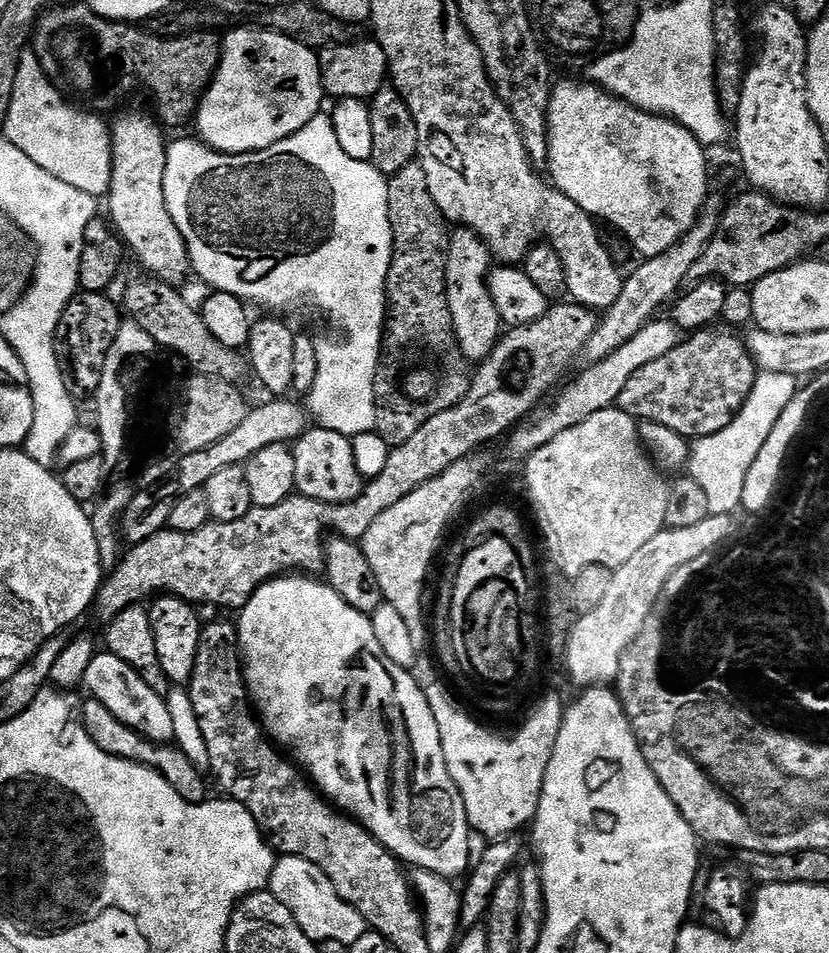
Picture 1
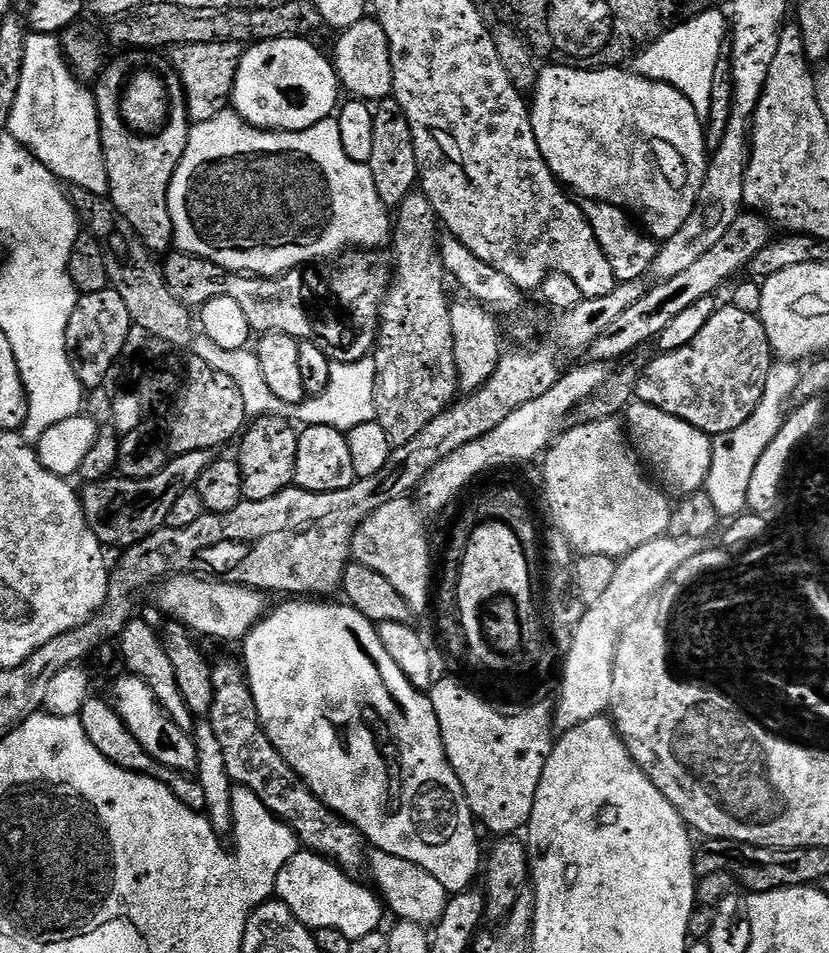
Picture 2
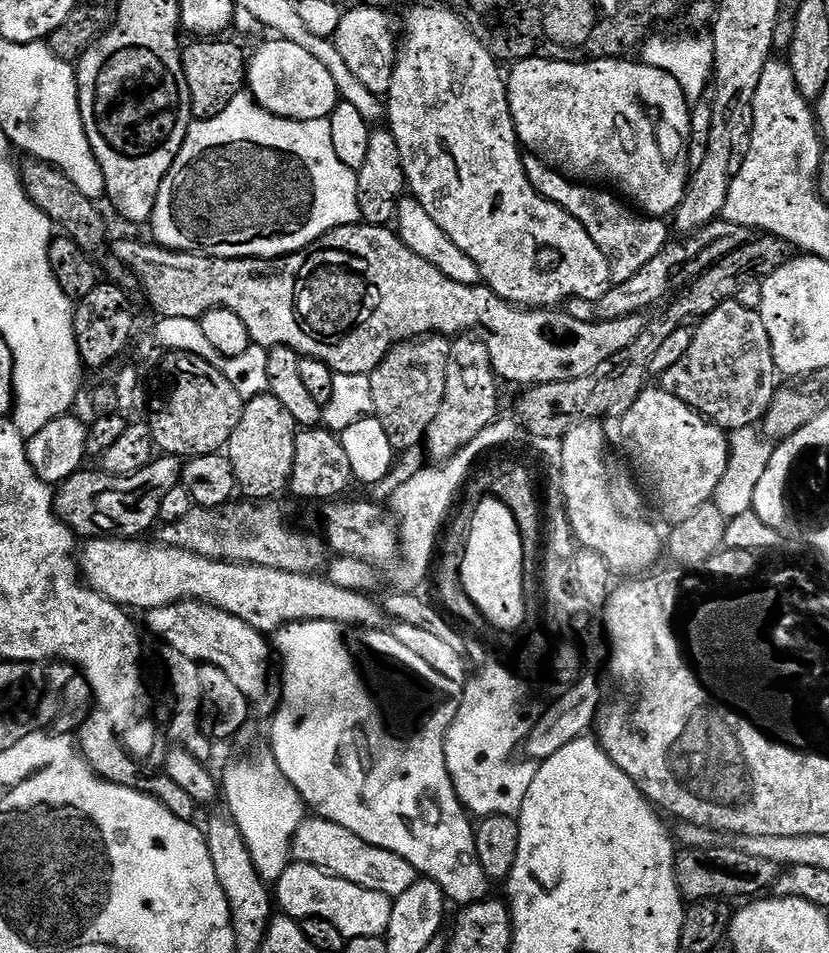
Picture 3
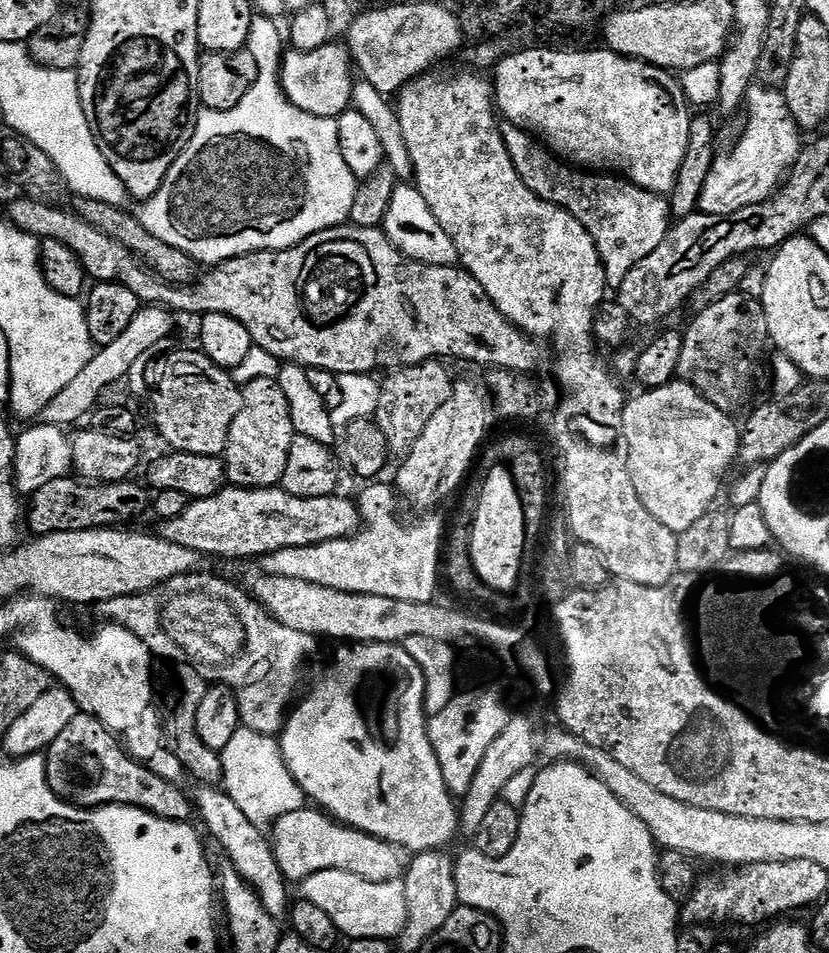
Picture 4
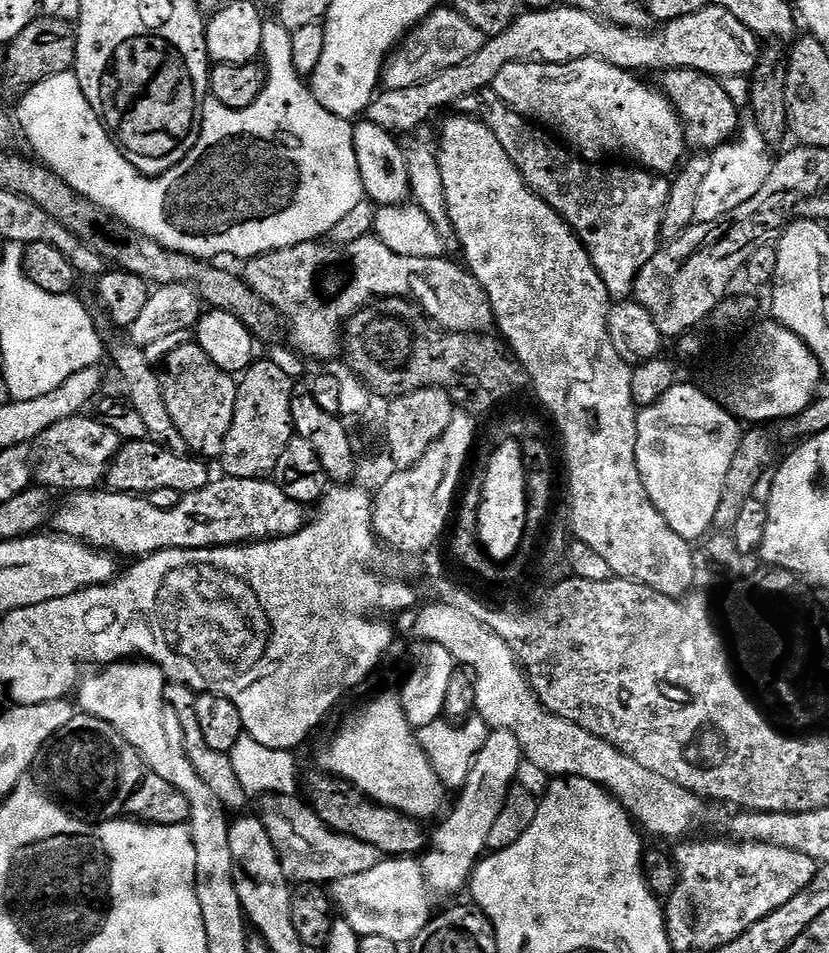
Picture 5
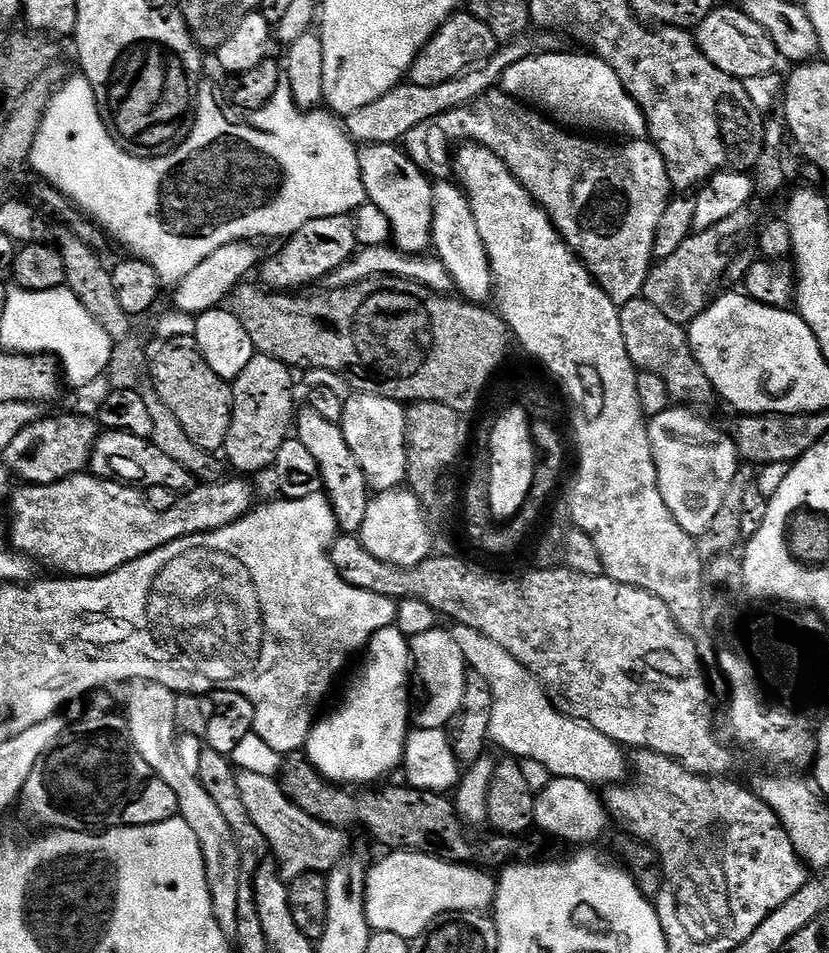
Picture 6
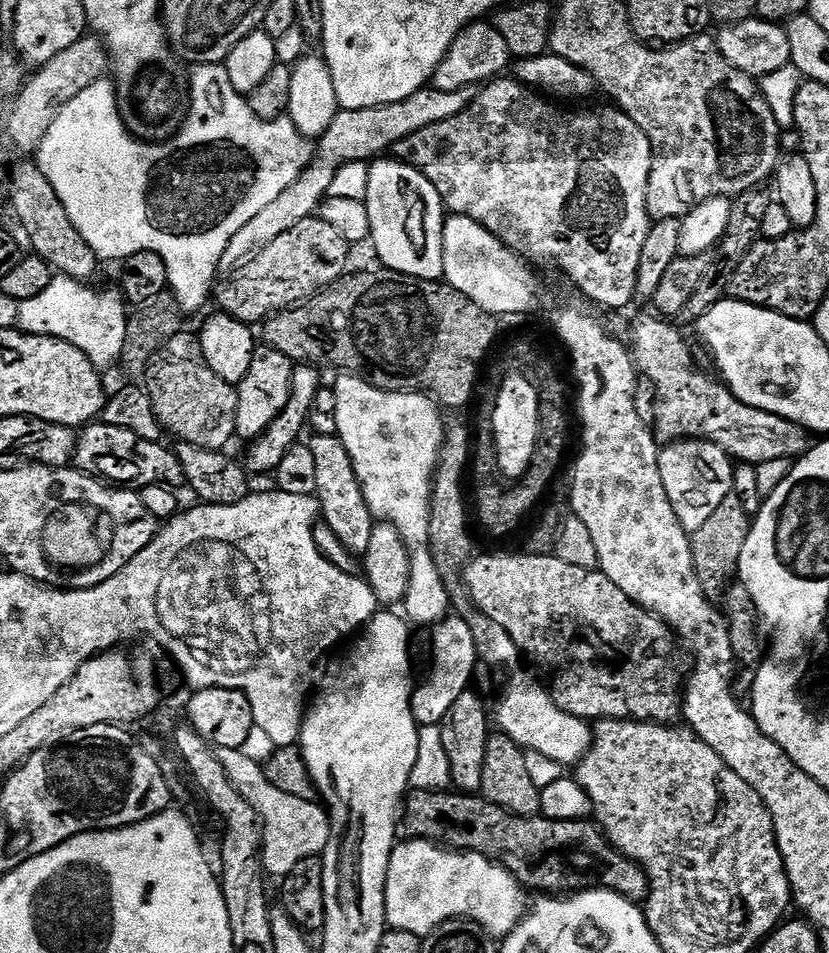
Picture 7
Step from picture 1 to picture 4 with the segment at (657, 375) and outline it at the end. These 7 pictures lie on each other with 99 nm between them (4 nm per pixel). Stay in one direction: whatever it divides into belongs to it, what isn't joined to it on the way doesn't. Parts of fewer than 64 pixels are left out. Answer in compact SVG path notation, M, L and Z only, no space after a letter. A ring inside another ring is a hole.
M731 292L718 302L701 309L684 332L683 352L677 377L698 389L711 404L723 413L734 416L766 382L768 370L763 364L770 341L769 323L764 305L757 297Z

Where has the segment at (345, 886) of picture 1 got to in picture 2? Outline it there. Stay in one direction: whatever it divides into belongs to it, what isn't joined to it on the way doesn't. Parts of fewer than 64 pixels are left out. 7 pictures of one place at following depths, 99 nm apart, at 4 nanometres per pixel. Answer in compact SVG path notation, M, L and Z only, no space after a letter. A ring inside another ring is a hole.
M220 660L211 665L211 670L215 692L210 707L210 723L222 746L229 780L233 785L249 788L276 819L283 820L296 833L297 841L307 851L315 852L340 866L358 863L360 855L362 860L366 849L364 837L352 825L329 812L308 788L297 781L292 770L266 738L243 667L237 661L235 664L232 660Z

